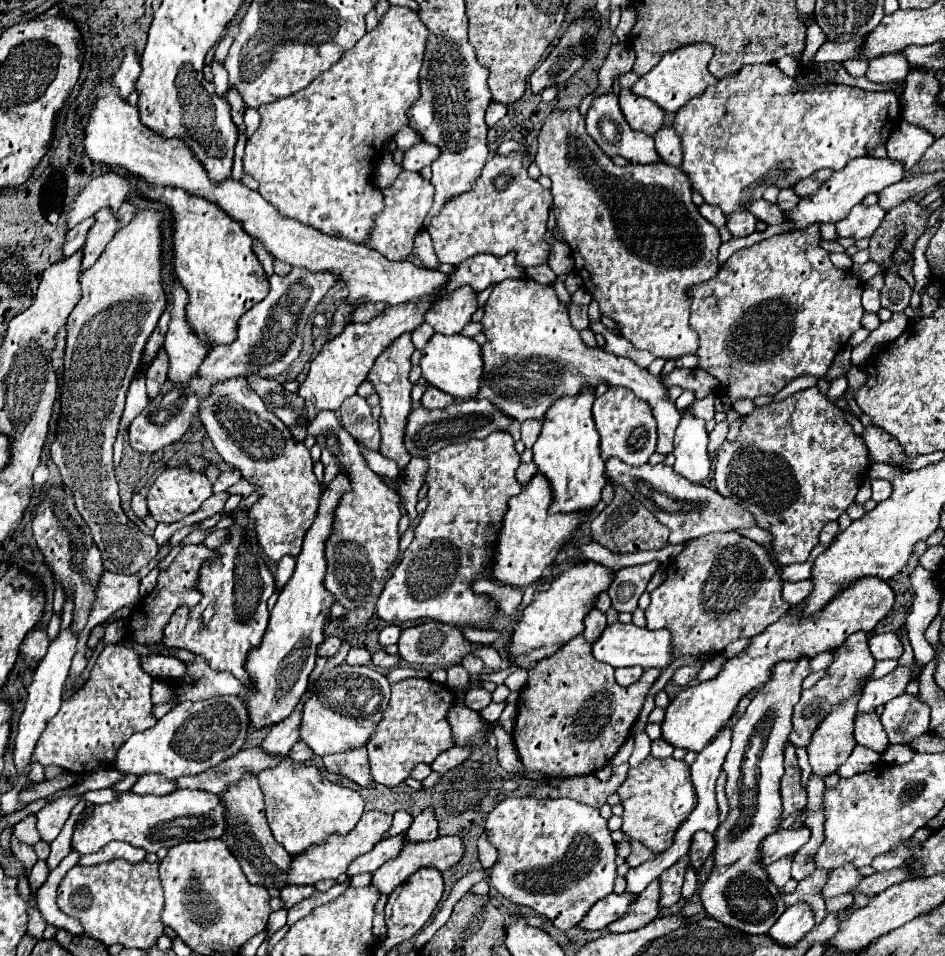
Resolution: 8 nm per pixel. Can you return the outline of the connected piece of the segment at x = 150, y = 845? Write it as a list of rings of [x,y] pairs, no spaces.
[[[177,790],[167,796],[149,796],[121,792],[109,804],[95,804],[93,814],[85,812],[75,824],[71,838],[73,850],[79,854],[91,854],[101,850],[105,844],[119,840],[147,852],[159,848],[171,848],[187,840],[209,840],[225,834],[225,808],[221,808],[219,796],[197,790]]]

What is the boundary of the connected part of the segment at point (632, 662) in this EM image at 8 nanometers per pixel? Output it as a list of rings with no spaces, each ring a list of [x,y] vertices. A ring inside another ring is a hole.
[[[607,624],[601,636],[591,644],[593,658],[611,664],[613,668],[621,666],[641,666],[641,668],[667,668],[671,664],[671,634],[665,630],[647,630],[633,624]]]

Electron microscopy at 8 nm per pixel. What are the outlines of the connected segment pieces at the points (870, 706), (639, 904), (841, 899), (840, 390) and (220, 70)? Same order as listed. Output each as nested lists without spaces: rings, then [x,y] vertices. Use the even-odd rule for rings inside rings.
[[[897,666],[891,674],[879,680],[871,680],[863,688],[863,696],[859,700],[859,714],[871,712],[881,704],[887,704],[895,696],[901,696],[905,692],[905,686],[911,682],[911,670]]]
[[[653,880],[631,904],[629,912],[625,916],[621,916],[619,920],[615,920],[613,924],[609,924],[609,932],[611,934],[621,934],[621,932],[633,932],[645,924],[649,924],[649,920],[655,920],[659,914],[657,908],[659,902],[659,884],[657,880]]]
[[[843,894],[843,896],[837,896],[837,898],[825,900],[825,904],[827,904],[827,912],[841,912],[849,904],[853,904],[853,896],[851,894]]]
[[[837,376],[837,378],[831,380],[831,388],[829,388],[829,392],[827,392],[827,398],[829,398],[831,402],[835,402],[839,396],[845,394],[845,390],[847,390],[847,378],[845,378],[845,376]]]
[[[217,60],[211,62],[211,72],[213,72],[213,86],[217,90],[217,94],[225,94],[229,84],[227,84],[227,70],[223,68],[223,64],[219,64]]]

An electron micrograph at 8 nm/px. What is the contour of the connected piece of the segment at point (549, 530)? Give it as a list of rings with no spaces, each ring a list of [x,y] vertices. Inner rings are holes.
[[[537,472],[525,486],[523,490],[513,496],[509,500],[509,508],[505,512],[505,518],[503,518],[503,524],[501,524],[501,530],[499,530],[499,536],[497,536],[497,542],[495,542],[495,554],[493,554],[493,568],[491,568],[491,578],[503,586],[515,586],[515,588],[525,588],[529,584],[533,584],[535,580],[539,580],[545,570],[553,564],[555,556],[559,554],[559,550],[565,546],[563,540],[569,540],[573,536],[573,532],[581,526],[583,522],[583,514],[581,512],[573,512],[573,514],[549,514],[547,508],[549,508],[549,502],[551,502],[551,488],[545,480],[545,476],[541,472]]]

